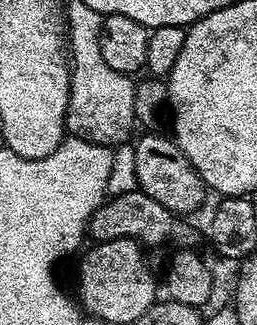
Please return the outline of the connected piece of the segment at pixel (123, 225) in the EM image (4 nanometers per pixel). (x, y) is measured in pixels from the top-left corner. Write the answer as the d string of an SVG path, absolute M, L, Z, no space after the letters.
M138 190L114 196L104 200L102 206L91 216L91 221L87 223L86 235L90 239L92 236L92 241L134 240L143 246L176 244L174 247L179 250L191 250L196 247L199 232L187 221L190 219L165 210L165 206L161 206L161 202L149 198L149 194Z

